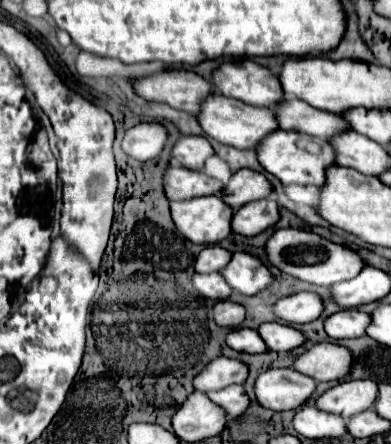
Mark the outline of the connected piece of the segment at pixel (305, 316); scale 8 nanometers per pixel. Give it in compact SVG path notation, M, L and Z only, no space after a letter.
M298 292L280 300L274 312L288 324L306 324L320 318L324 302L316 292Z

